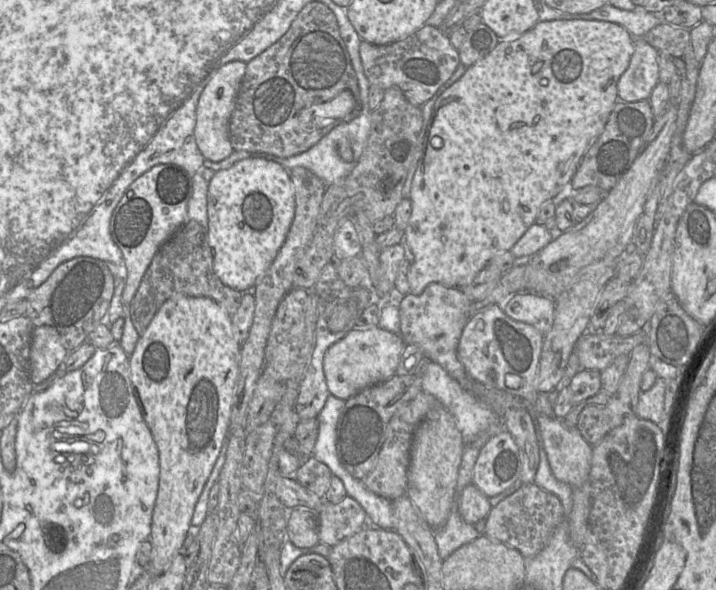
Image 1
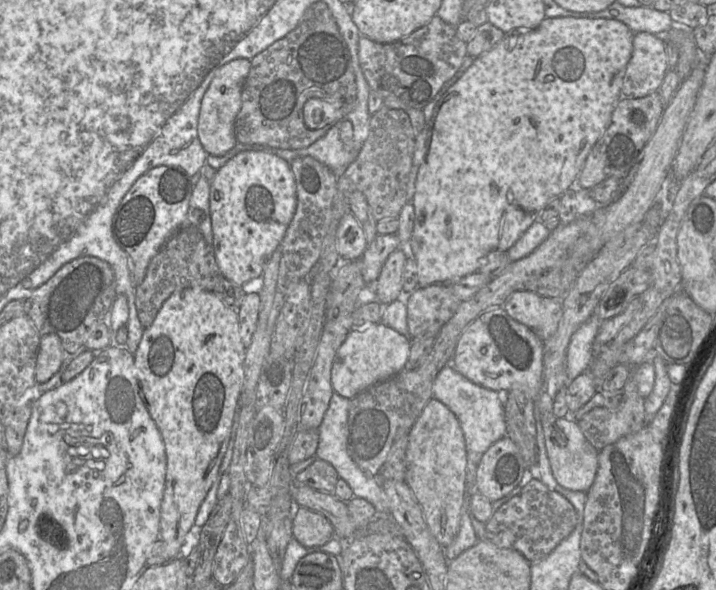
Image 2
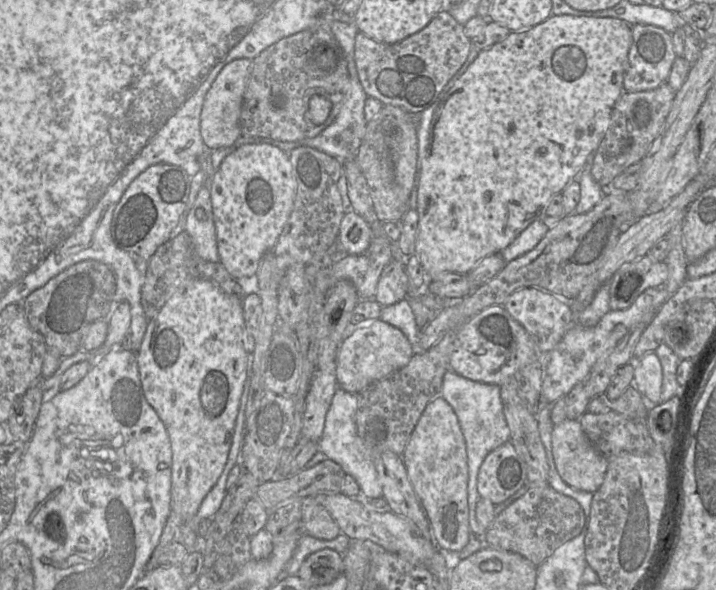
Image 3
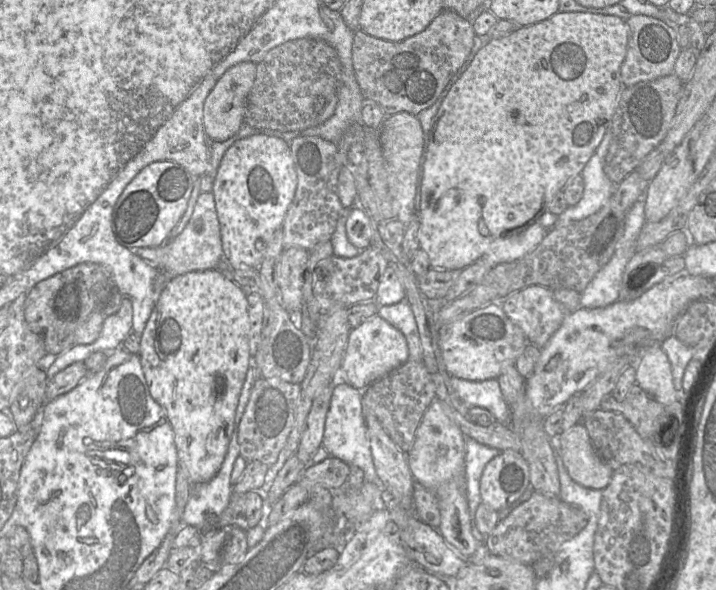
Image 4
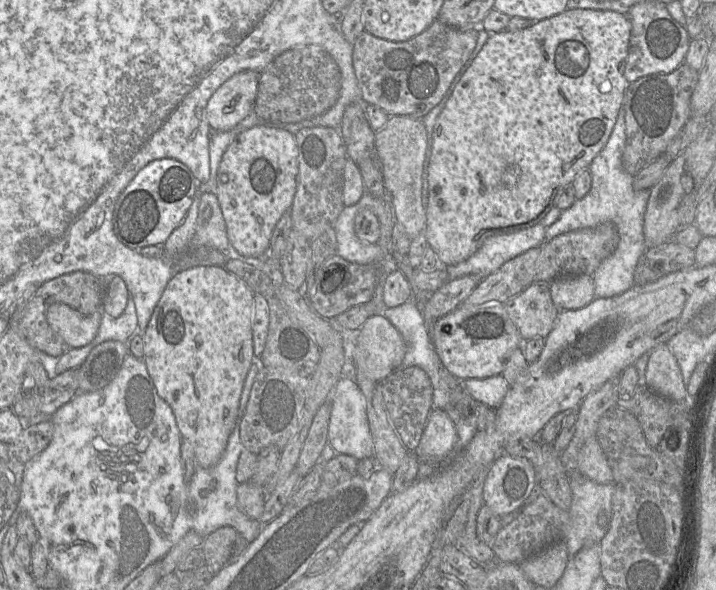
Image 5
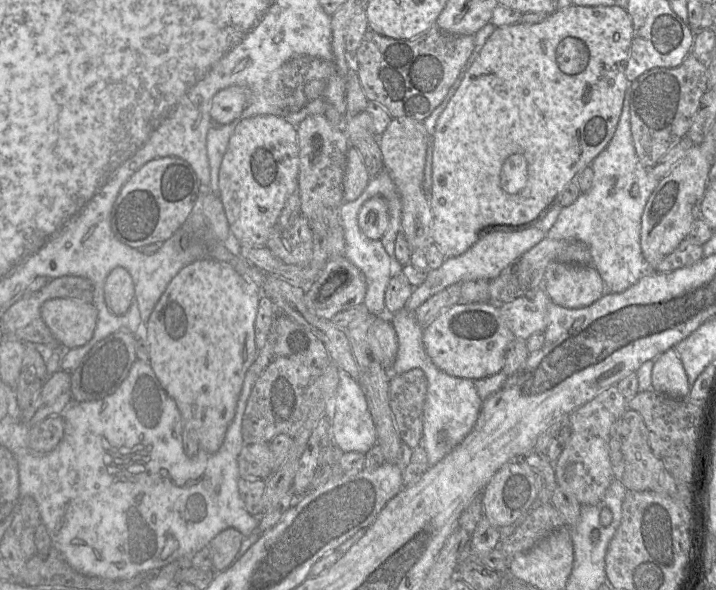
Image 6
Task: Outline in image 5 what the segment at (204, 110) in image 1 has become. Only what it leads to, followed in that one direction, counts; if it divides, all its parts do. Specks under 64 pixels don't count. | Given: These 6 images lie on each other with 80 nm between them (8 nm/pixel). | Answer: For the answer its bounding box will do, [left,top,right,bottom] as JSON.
[206,70,259,131]

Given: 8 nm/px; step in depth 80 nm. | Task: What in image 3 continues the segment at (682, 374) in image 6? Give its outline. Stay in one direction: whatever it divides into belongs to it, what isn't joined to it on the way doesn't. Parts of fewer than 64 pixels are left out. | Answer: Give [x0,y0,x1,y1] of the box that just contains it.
[633,351,663,405]

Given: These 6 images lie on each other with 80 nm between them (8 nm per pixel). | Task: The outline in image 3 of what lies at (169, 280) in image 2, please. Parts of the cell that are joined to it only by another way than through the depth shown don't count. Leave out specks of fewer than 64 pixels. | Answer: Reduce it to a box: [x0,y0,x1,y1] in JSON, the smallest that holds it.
[141,231,245,320]

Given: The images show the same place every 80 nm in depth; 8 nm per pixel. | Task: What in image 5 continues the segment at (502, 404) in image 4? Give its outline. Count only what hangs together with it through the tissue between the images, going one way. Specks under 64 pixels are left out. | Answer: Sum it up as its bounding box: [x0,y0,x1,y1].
[460,374,509,410]

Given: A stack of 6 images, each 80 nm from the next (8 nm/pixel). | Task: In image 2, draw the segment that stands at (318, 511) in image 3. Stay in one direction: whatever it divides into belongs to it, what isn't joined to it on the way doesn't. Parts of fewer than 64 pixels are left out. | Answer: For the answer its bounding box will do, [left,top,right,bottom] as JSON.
[292,507,335,548]

